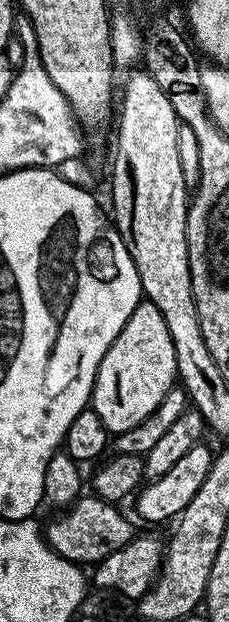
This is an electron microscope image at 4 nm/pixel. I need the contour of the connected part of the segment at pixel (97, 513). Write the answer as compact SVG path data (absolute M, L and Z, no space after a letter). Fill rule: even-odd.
M83 495L73 505L63 508L62 513L50 526L45 526L44 536L52 549L64 559L79 567L93 567L103 561L112 551L120 551L136 535L134 525L118 513L119 506L102 501L93 495Z

